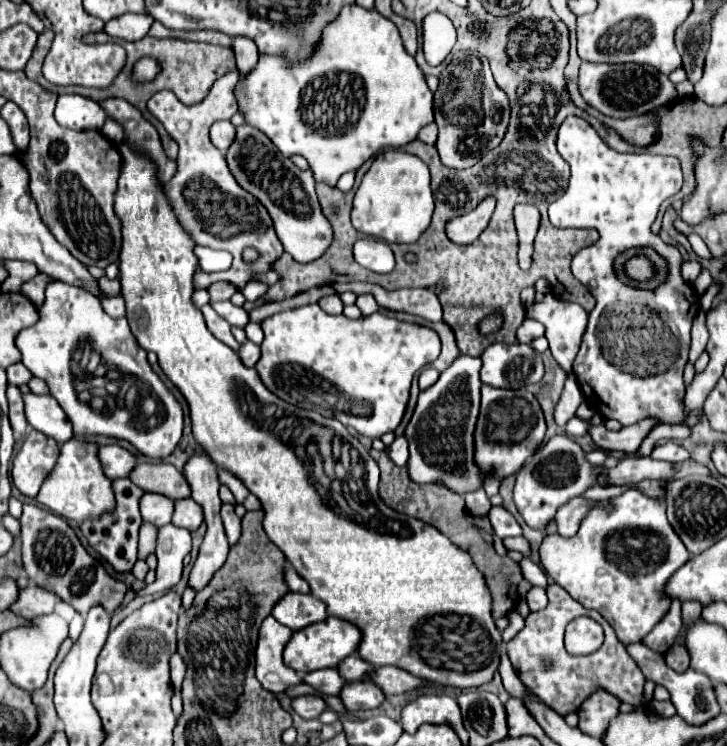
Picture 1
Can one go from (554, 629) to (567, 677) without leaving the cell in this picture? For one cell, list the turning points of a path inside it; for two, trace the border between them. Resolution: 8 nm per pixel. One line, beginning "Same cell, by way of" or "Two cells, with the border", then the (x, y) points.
Same cell, by way of (553, 654)

